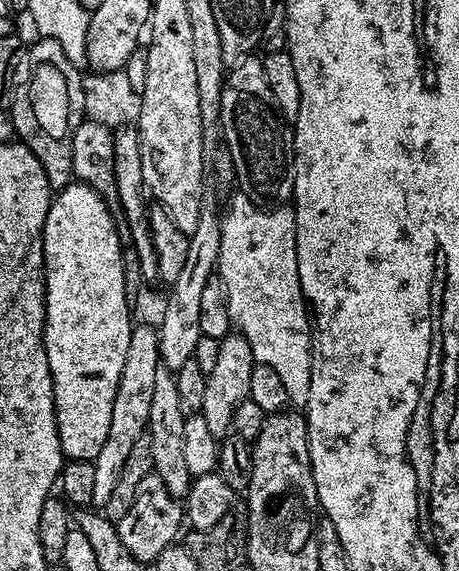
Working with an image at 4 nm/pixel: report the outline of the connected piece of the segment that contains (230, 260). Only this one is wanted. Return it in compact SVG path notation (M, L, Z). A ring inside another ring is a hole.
M238 193L230 201L230 210L225 210L221 218L222 234L220 235L220 249L218 264L216 268L217 276L221 277L224 287L226 288L226 298L228 299L228 311L230 320L246 336L248 343L251 344L252 355L255 362L267 365L272 372L278 376L278 381L282 384L284 392L290 396L291 406L304 407L308 403L310 394L310 380L312 379L312 317L308 312L308 302L306 296L302 293L300 287L300 275L298 274L298 260L296 259L296 223L294 222L293 208L286 209L261 209L256 202L250 201L246 193Z

